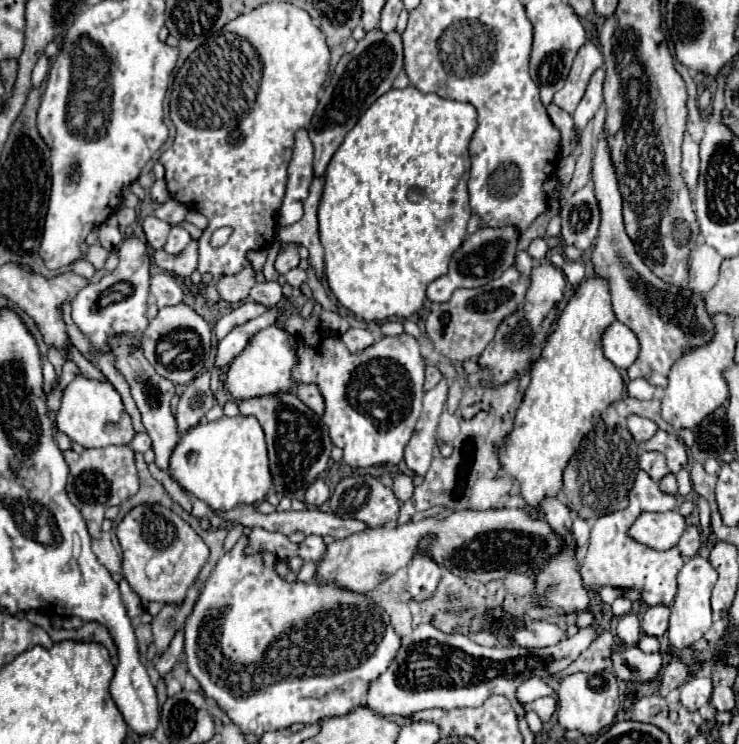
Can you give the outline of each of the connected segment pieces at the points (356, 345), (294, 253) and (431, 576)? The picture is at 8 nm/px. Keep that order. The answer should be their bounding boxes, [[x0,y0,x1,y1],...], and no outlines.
[[342,328,374,352],[276,244,300,274],[406,550,442,602]]

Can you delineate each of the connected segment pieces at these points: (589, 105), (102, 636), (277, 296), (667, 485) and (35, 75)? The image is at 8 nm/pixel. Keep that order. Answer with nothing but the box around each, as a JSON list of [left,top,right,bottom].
[[572,68,604,144],[50,622,116,656],[250,282,282,308],[660,472,678,494],[32,54,50,88]]

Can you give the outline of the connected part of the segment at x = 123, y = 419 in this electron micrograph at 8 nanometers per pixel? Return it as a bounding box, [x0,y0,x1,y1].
[56,374,134,448]

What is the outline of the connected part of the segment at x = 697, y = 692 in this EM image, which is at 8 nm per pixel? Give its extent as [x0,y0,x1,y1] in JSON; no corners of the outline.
[680,676,712,712]

